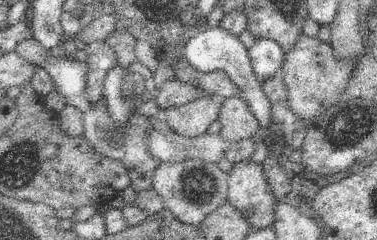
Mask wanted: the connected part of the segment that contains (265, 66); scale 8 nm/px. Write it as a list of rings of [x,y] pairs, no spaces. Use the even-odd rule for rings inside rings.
[[[262,37],[257,38],[248,54],[253,73],[261,85],[272,80],[285,61],[282,47],[276,41]]]

